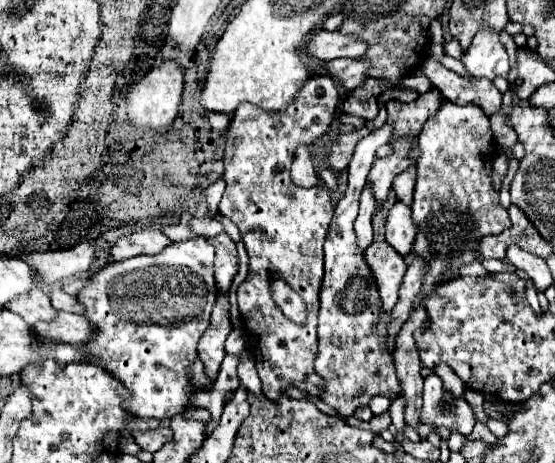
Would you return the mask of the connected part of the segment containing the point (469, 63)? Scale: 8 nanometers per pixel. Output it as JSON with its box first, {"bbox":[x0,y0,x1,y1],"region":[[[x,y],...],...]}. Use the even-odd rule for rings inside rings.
{"bbox":[462,28,510,78],"region":[[[482,28],[474,36],[462,62],[467,72],[475,78],[506,77],[510,71],[509,56],[499,40],[499,33]]]}

